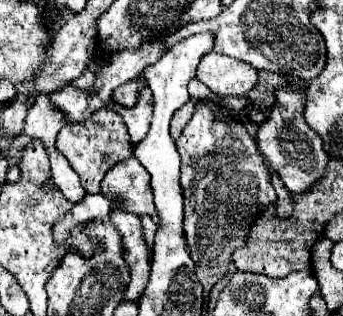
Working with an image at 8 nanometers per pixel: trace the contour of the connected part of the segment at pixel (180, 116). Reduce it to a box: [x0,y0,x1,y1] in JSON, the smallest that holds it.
[170,101,192,139]

